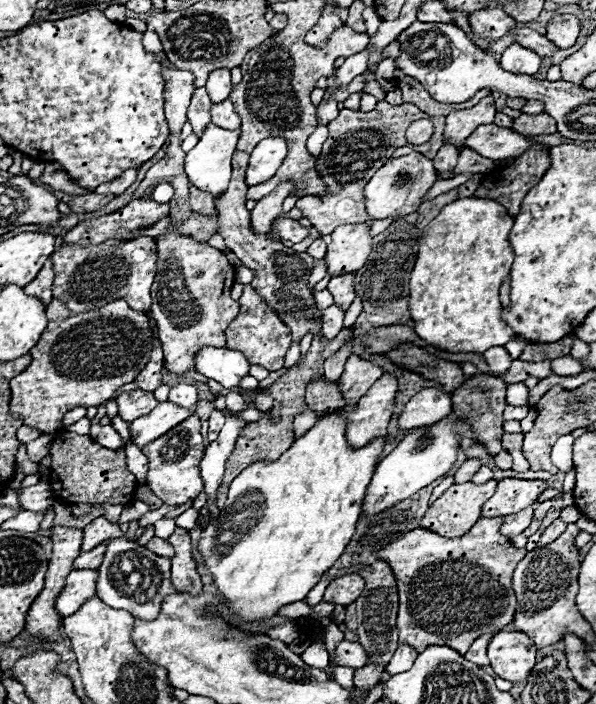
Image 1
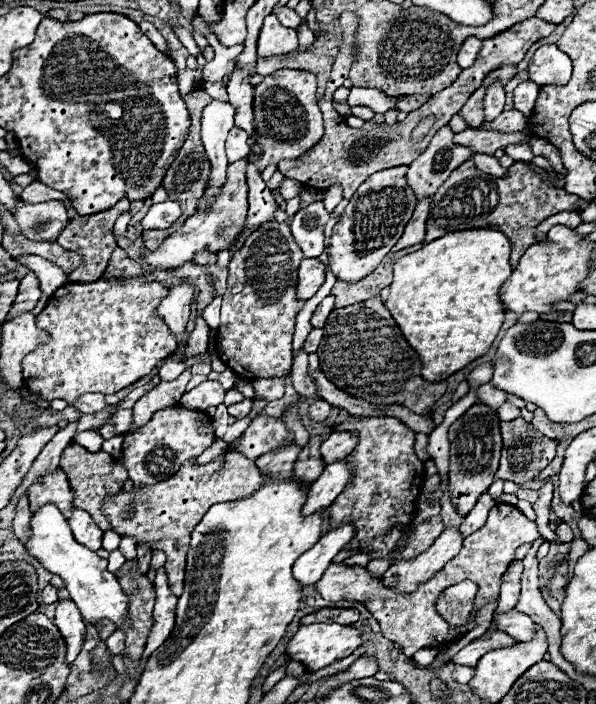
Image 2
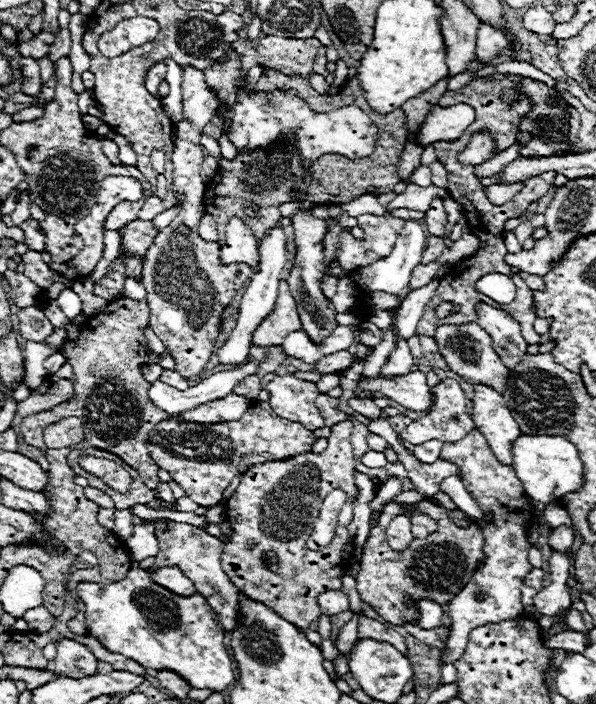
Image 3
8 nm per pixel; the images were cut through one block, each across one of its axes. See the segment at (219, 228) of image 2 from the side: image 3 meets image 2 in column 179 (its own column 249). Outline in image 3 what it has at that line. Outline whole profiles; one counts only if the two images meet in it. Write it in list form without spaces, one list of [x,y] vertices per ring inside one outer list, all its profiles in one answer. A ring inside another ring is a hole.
[[[232,218],[226,226],[226,238],[222,244],[222,264],[238,264],[244,262],[250,268],[258,266],[258,250],[256,238],[250,228],[246,228],[238,218]]]

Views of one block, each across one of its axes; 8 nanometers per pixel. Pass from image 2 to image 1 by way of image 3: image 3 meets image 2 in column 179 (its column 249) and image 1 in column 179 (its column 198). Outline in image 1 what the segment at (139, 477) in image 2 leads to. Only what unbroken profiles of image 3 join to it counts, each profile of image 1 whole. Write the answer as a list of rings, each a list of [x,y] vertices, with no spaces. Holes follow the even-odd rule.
[[[192,414],[190,418],[186,418],[186,422],[180,422],[178,426],[174,426],[174,430],[168,430],[166,434],[162,434],[160,438],[148,442],[142,452],[148,458],[148,474],[146,474],[146,486],[166,504],[184,504],[190,498],[196,498],[202,488],[202,476],[200,476],[200,462],[204,456],[204,436],[200,434],[200,418],[196,414]]]

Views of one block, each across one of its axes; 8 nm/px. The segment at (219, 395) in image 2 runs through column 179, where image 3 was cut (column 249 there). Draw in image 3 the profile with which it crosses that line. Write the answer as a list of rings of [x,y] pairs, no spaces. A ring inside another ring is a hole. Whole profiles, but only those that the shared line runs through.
[[[228,394],[226,398],[206,402],[194,410],[186,410],[186,414],[178,414],[176,418],[182,422],[198,422],[198,424],[214,424],[214,422],[228,422],[228,420],[238,420],[246,410],[250,408],[250,400],[238,396],[238,394]]]

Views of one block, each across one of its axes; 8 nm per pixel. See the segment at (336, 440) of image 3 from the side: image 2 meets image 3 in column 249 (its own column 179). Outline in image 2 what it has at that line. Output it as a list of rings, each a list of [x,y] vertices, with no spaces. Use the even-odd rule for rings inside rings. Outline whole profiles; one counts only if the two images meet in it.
[[[226,452],[204,466],[196,466],[194,460],[190,460],[186,462],[186,466],[178,470],[178,474],[174,474],[174,478],[168,478],[158,486],[140,488],[132,518],[130,520],[122,520],[122,516],[110,518],[112,530],[120,536],[136,538],[138,544],[150,542],[154,550],[162,548],[168,554],[166,574],[168,574],[170,590],[176,596],[180,596],[184,566],[186,566],[186,552],[188,552],[190,534],[194,526],[202,520],[202,516],[212,504],[230,502],[230,498],[244,498],[246,494],[250,494],[250,490],[254,490],[254,486],[258,486],[258,482],[260,482],[260,470],[256,468],[254,462],[246,460],[238,452]]]

